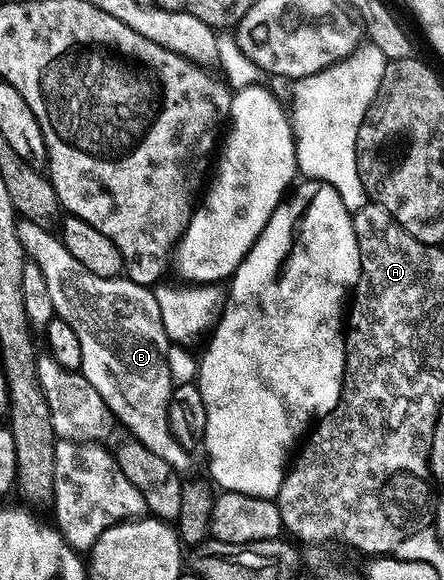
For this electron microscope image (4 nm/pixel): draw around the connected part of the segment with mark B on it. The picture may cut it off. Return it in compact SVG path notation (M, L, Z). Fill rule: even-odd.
M29 222L18 225L18 237L24 246L29 263L40 268L44 274L44 282L48 286L48 294L52 298L54 315L57 319L68 322L80 338L80 354L82 355L82 376L96 386L96 394L104 398L115 421L130 431L129 435L139 440L152 454L164 458L168 466L175 468L179 474L185 473L190 464L191 453L176 442L170 430L170 397L176 387L175 381L170 381L170 364L166 361L168 341L164 322L160 318L160 306L156 302L153 291L147 285L137 284L125 278L113 276L100 278L100 274L92 274L85 266L80 266L72 254L63 246L61 239L53 231L41 228Z

